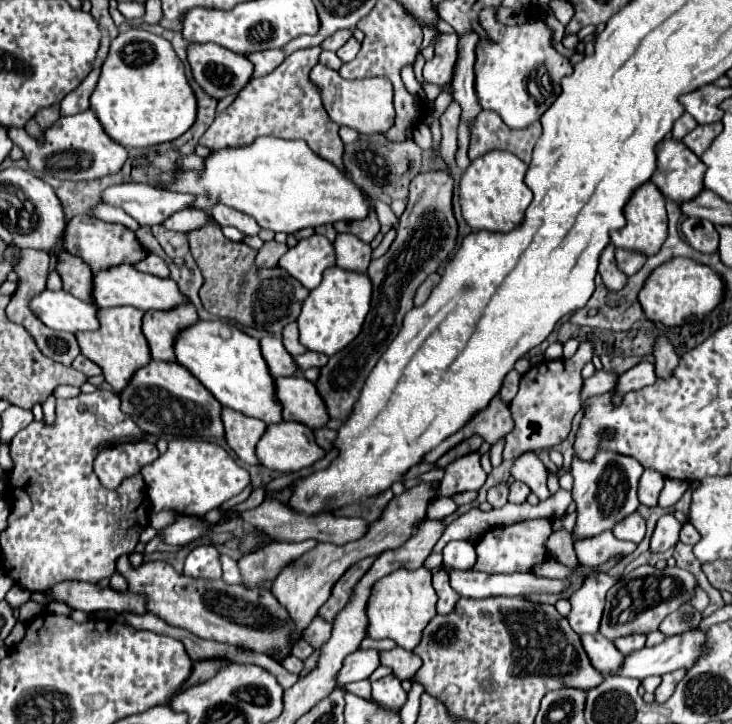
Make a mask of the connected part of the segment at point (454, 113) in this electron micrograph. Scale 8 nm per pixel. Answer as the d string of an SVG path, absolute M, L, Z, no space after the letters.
M451 102L451 106L447 106L447 110L439 116L439 126L441 126L441 156L443 160L455 168L455 148L457 148L457 124L459 124L459 106L455 102Z

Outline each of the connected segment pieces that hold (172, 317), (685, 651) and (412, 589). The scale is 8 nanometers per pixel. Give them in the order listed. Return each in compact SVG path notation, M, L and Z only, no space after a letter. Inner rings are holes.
M193 304L185 308L173 308L173 312L145 312L143 334L149 342L153 360L175 362L175 338L183 328L193 326L199 320Z
M685 632L667 638L653 648L633 650L623 656L613 676L629 676L643 680L647 676L661 676L677 668L691 668L705 644L705 632Z
M399 568L389 576L377 580L375 586L371 588L371 596L365 610L369 620L367 636L373 640L391 638L395 640L397 646L405 650L413 650L421 640L423 628L437 614L435 604L437 604L437 592L433 590L431 584L431 572L427 568L419 568L419 570Z

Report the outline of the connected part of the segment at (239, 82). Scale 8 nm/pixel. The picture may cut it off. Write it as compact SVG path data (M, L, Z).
M191 44L187 54L195 82L215 100L239 94L253 76L253 64L245 56L219 44Z

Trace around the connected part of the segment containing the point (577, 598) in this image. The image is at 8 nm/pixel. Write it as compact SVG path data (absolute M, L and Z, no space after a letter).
M597 572L589 574L583 586L573 592L573 596L569 598L571 612L567 620L577 634L593 634L599 630L601 614L605 608L605 594L617 582L619 578Z

